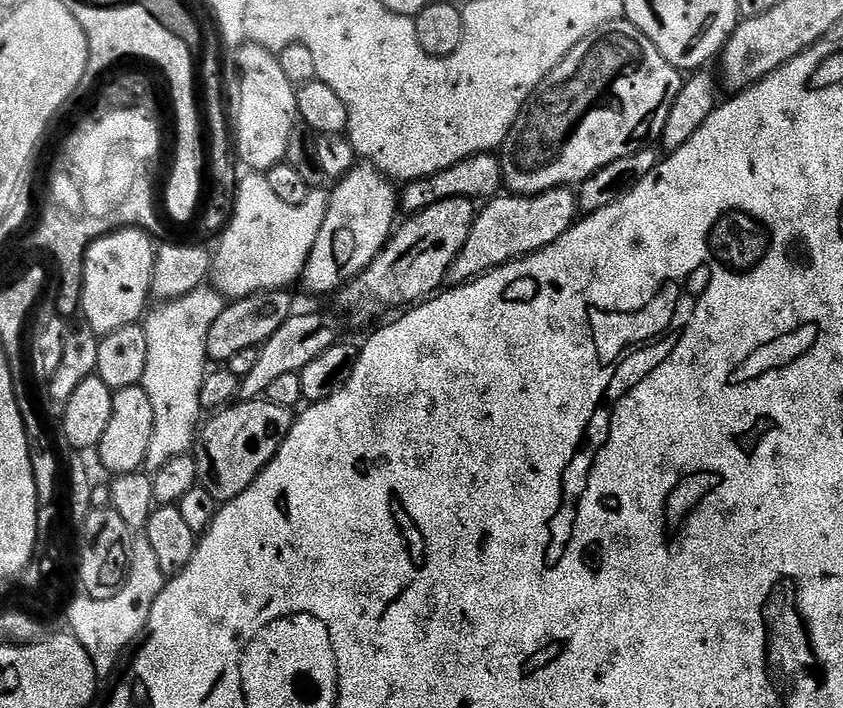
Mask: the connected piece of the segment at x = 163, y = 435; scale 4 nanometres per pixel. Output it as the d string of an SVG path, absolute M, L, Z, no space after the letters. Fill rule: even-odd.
M201 286L182 298L166 300L155 306L157 308L153 307L143 321L146 374L142 387L154 410L154 434L150 434L150 450L146 450L144 468L152 474L166 466L170 458L189 455L197 443L202 415L200 391L210 371L208 335L210 326L218 322L218 314L222 314L226 300L212 296L208 286Z

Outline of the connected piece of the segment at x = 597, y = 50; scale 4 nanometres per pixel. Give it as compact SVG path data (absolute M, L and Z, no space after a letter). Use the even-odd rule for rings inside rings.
M615 20L594 30L594 34L582 38L536 87L535 94L524 105L515 126L500 145L498 159L503 187L517 196L537 196L546 190L579 186L602 170L602 166L610 166L610 162L618 162L618 158L649 147L662 134L681 83L681 69L666 62L666 58L658 54L658 46L628 20Z

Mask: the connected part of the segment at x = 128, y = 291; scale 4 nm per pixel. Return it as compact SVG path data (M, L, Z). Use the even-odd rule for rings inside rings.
M122 228L94 241L84 255L80 312L84 316L83 323L101 338L114 330L122 330L122 326L137 323L149 307L157 245L152 244L148 236L151 235L139 228Z

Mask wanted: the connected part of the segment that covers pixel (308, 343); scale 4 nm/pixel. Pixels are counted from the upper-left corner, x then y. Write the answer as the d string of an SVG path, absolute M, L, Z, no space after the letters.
M304 312L293 314L278 330L274 330L266 343L259 345L258 363L254 365L254 370L246 374L240 381L239 399L258 400L267 393L270 382L274 378L279 378L281 374L291 372L301 372L306 366L306 362L314 362L318 354L326 351L330 345L337 343L341 339L340 324L332 316L323 316L320 312Z

